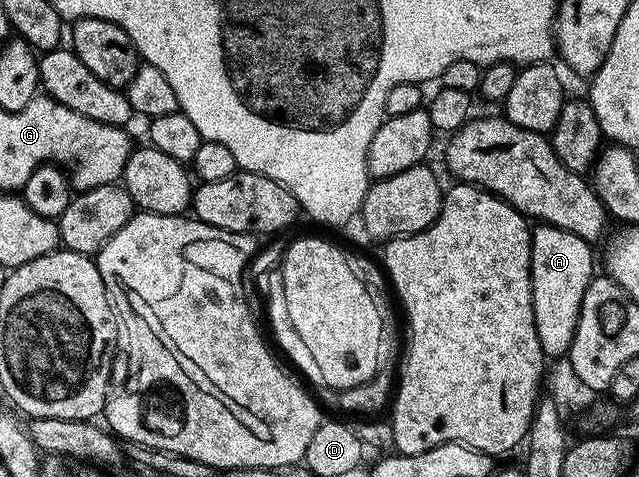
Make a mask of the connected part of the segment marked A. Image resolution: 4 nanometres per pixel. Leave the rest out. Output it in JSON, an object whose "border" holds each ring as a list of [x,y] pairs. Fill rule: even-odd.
{"border":[[[536,223],[531,230],[531,293],[537,338],[543,347],[544,357],[566,357],[579,325],[581,306],[588,299],[587,287],[591,275],[597,272],[597,256],[592,245],[586,244],[577,234],[554,224]]]}

